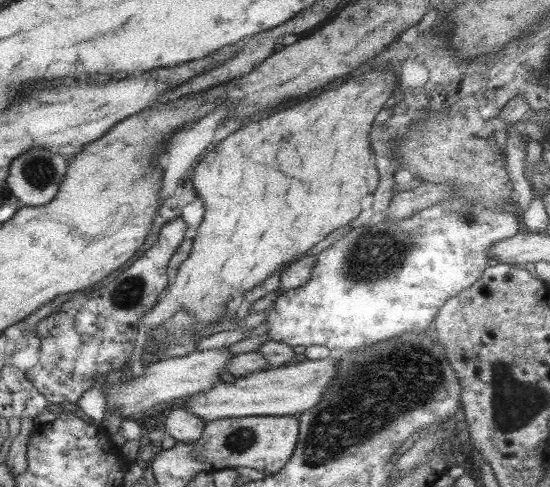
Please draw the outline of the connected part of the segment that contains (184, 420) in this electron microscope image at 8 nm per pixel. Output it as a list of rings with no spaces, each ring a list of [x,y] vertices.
[[[186,407],[166,411],[166,417],[168,419],[164,419],[164,431],[173,437],[174,441],[190,443],[200,439],[204,422],[196,415],[188,413]]]

